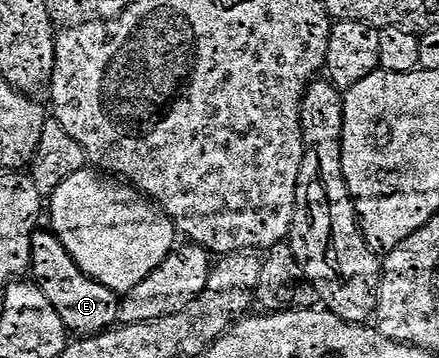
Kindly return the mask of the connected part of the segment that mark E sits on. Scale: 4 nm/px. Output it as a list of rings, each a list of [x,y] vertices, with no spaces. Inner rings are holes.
[[[36,231],[31,237],[30,280],[53,303],[53,311],[61,315],[61,323],[72,334],[94,335],[102,333],[119,321],[120,294],[109,291],[101,283],[97,283],[81,267],[73,263],[69,251],[50,231]]]

